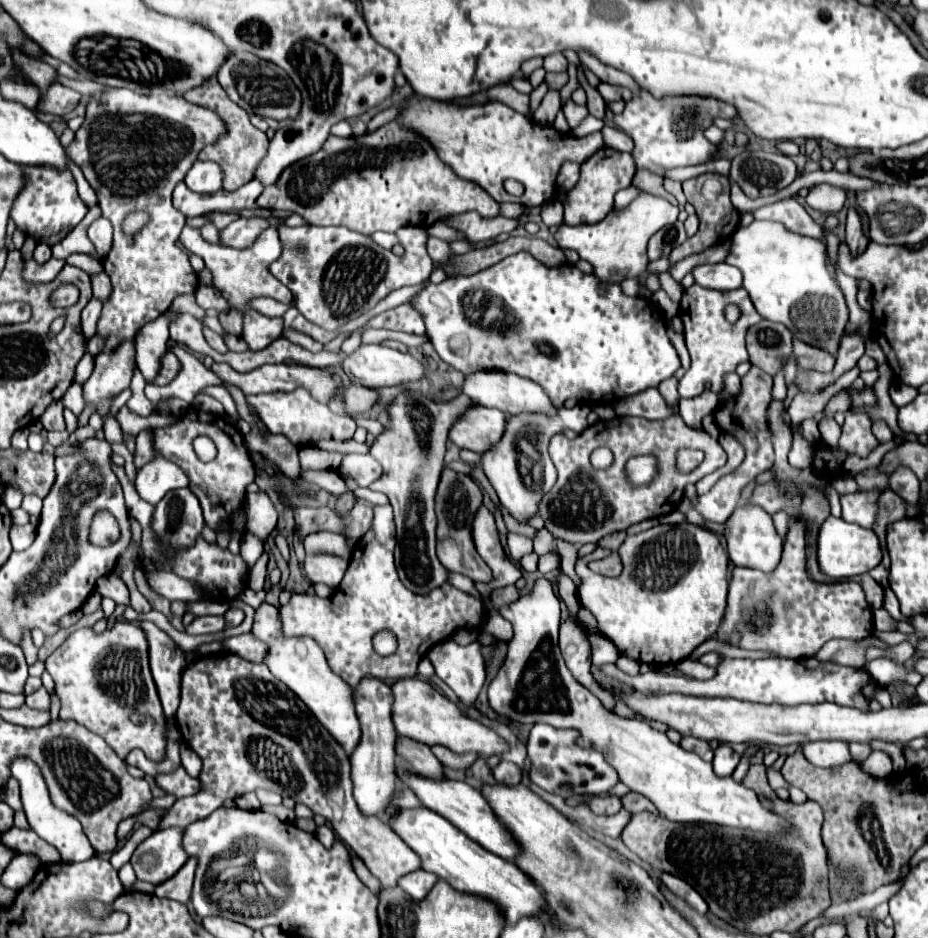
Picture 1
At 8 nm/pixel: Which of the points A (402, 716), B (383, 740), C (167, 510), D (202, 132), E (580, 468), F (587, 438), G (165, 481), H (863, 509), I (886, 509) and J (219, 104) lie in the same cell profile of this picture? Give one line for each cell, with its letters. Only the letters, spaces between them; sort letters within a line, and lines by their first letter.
A
B
C
D
E F
G
H
I
J

